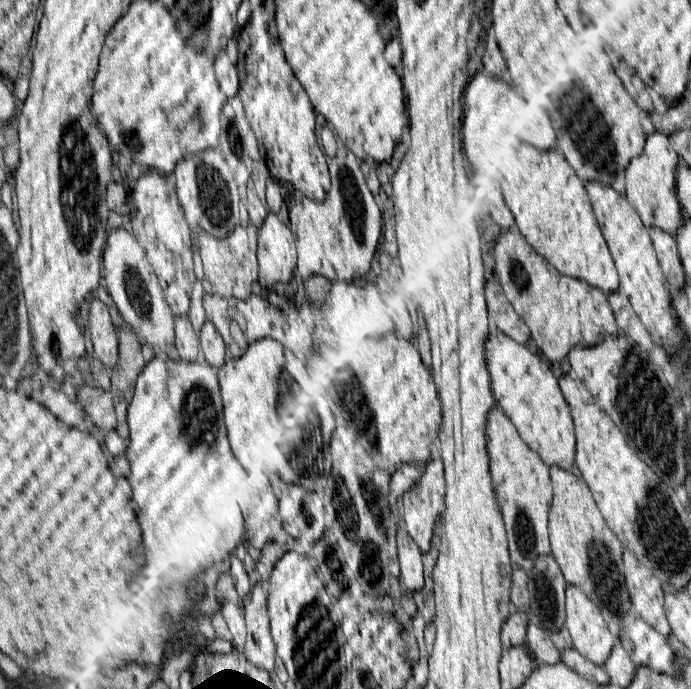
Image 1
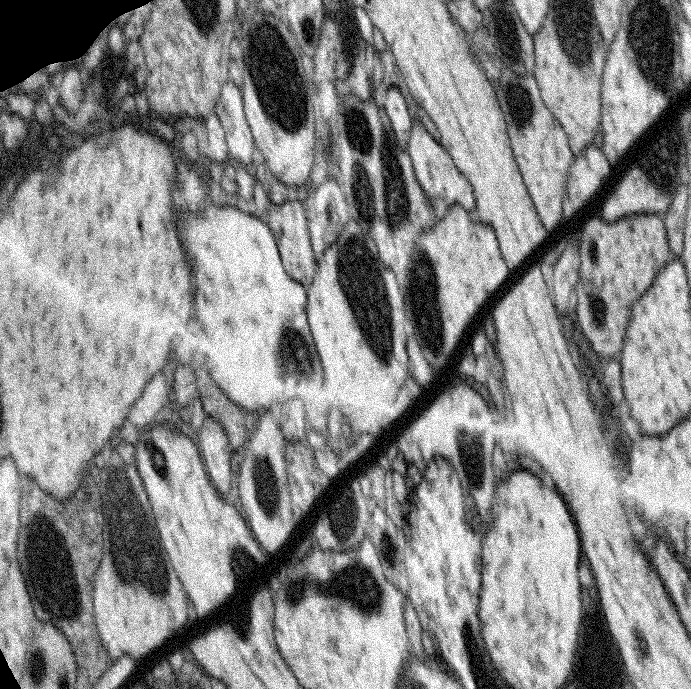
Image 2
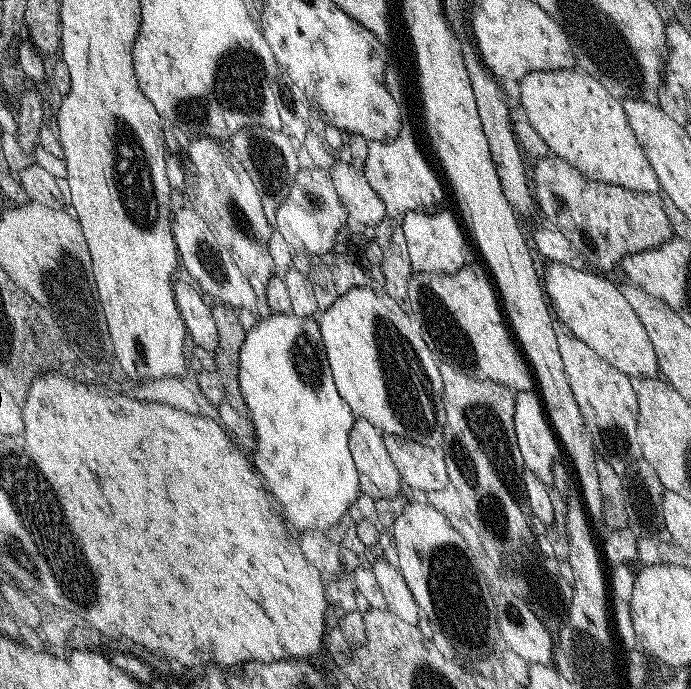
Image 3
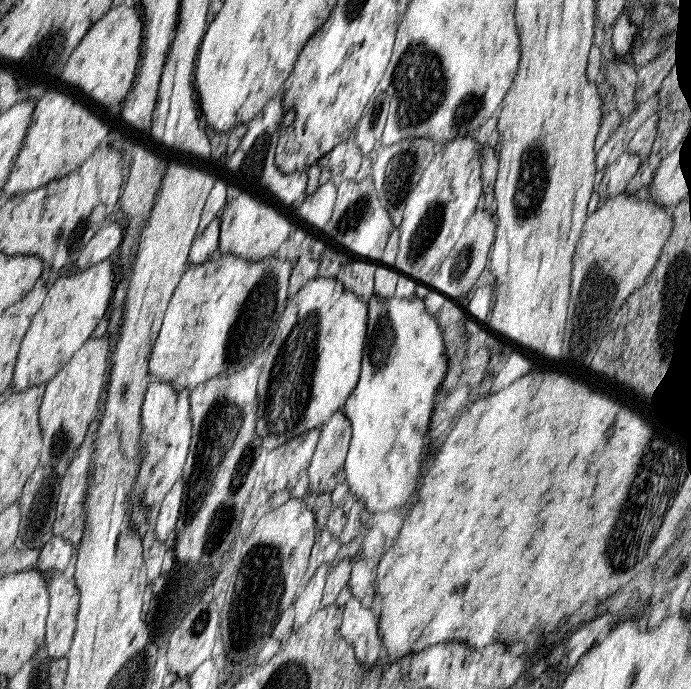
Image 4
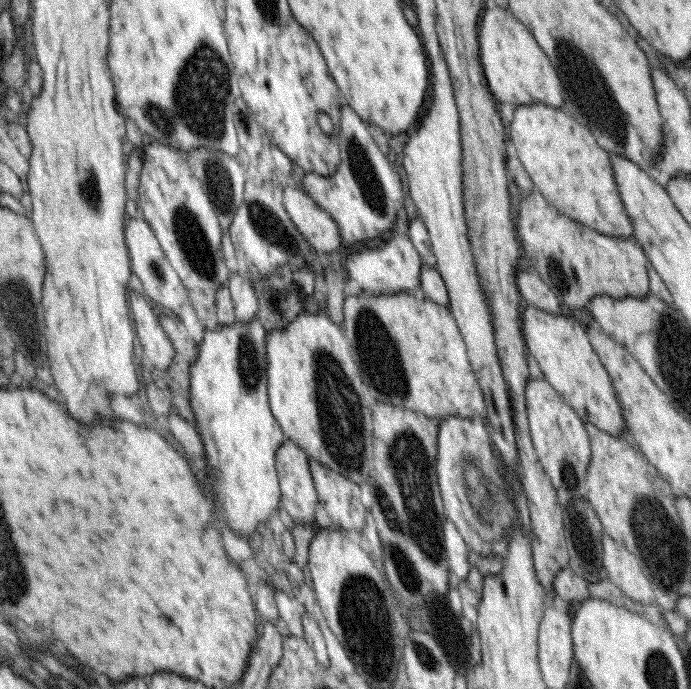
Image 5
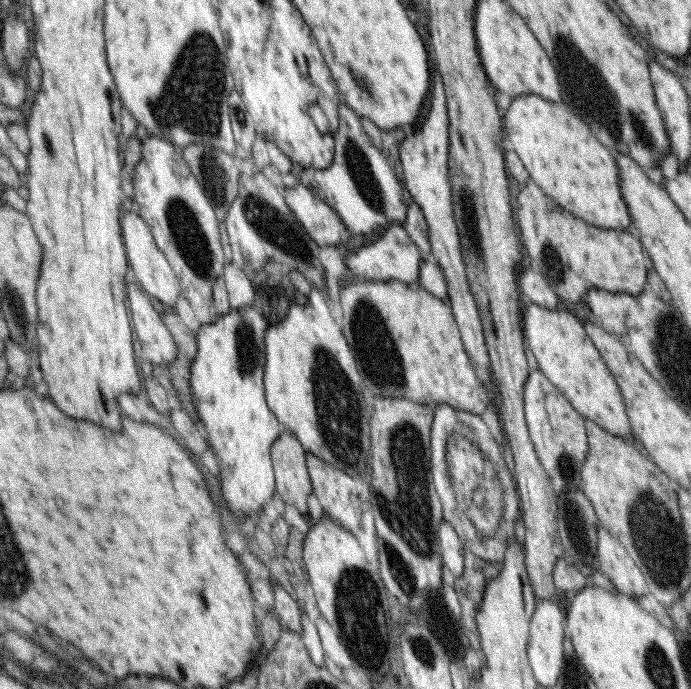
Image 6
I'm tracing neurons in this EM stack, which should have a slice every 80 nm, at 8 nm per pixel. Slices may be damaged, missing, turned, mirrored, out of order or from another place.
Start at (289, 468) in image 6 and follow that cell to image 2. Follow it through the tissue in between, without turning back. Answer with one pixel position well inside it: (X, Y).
(289, 221)

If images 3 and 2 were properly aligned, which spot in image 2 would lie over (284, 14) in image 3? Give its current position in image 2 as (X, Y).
(439, 631)

